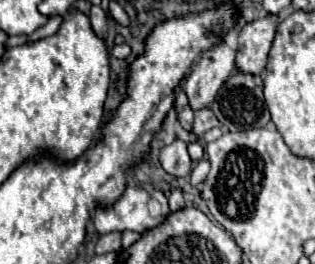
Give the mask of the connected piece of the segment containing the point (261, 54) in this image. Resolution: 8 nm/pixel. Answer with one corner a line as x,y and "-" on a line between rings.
263,16
261,20
249,22
239,34
239,50
235,56
235,68
259,76
267,66
267,54
275,36
277,16

